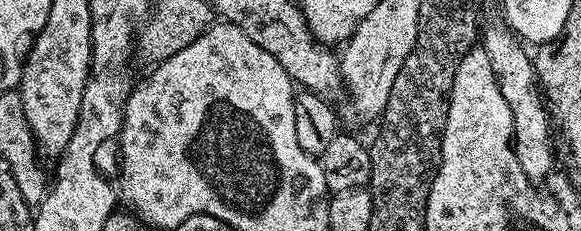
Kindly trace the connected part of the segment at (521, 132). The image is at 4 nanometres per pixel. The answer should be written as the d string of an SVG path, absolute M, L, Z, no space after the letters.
M502 23L490 25L487 29L485 26L481 30L480 48L488 51L488 59L492 59L492 71L496 71L500 95L504 95L508 111L512 111L516 159L520 159L520 167L524 167L524 175L528 175L532 183L542 183L538 181L544 180L554 169L554 149L550 146L552 117L536 80L535 58L526 54L527 46Z

